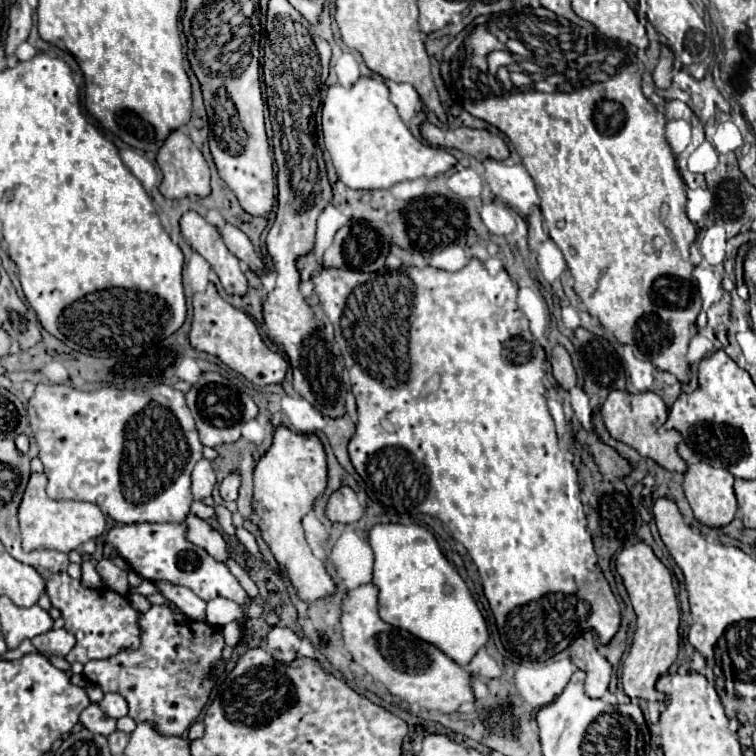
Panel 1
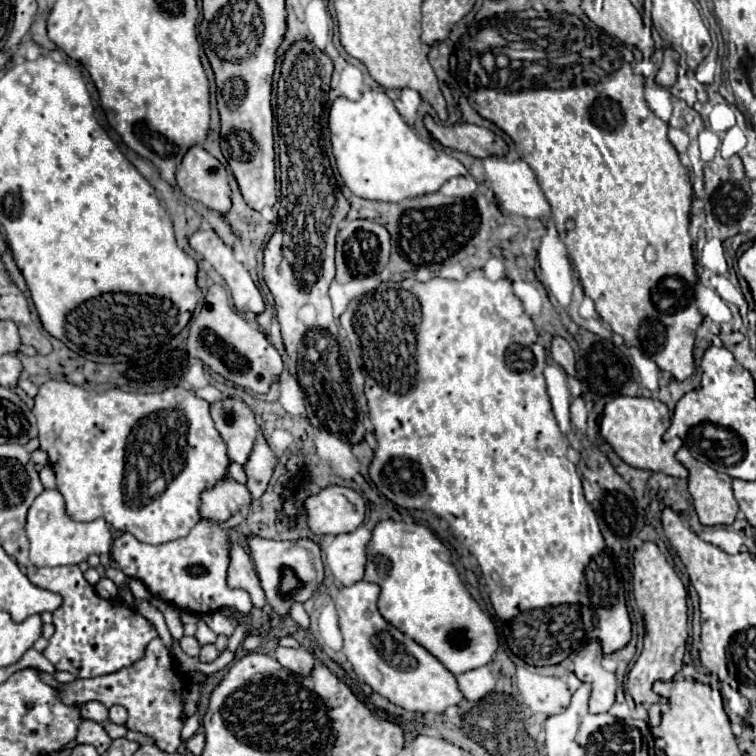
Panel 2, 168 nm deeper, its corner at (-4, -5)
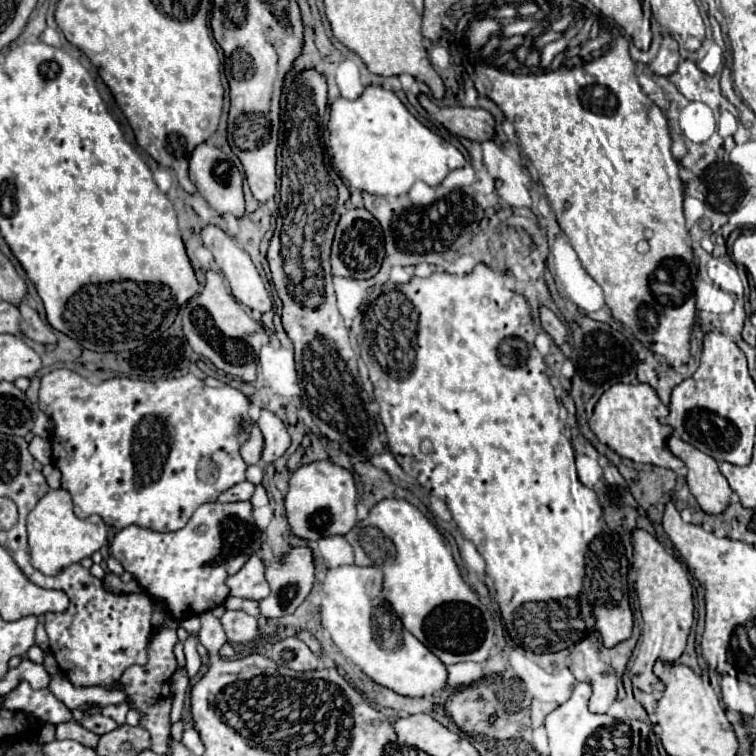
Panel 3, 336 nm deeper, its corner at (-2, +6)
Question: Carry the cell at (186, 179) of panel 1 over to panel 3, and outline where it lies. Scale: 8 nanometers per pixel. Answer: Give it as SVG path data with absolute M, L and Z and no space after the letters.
M200 144L190 158L190 180L196 184L200 198L214 208L218 214L232 214L240 218L244 214L244 192L242 192L242 174L236 164L216 146Z

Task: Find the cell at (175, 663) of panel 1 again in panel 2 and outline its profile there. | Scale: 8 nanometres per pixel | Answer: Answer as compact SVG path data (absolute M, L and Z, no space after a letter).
M156 637L148 643L144 659L136 661L130 667L122 667L112 675L102 675L96 679L76 679L74 683L68 683L64 691L60 691L60 699L70 705L84 705L88 701L100 701L106 707L122 705L128 709L126 727L130 731L136 729L144 735L150 735L156 741L158 749L172 753L182 745L180 731L186 721L182 693L188 691L188 683L188 675L182 677L182 673L172 663L170 649L162 643L160 637Z

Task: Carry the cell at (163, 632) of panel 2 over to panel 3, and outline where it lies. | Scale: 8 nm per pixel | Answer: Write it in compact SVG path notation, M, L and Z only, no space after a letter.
M177 667L171 680L172 691L172 710L171 723L174 724L180 720L185 706L186 692L189 689L189 678L185 668Z

